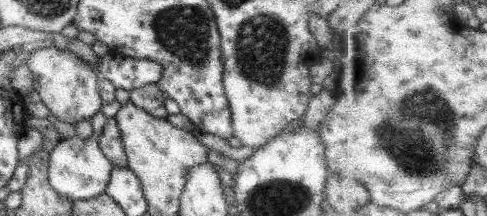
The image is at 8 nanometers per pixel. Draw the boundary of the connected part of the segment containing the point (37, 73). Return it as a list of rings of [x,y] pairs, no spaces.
[[[54,46],[37,48],[26,56],[24,64],[33,80],[32,92],[48,109],[50,117],[74,125],[77,121],[90,120],[99,111],[103,102],[98,95],[98,75],[89,64]]]

